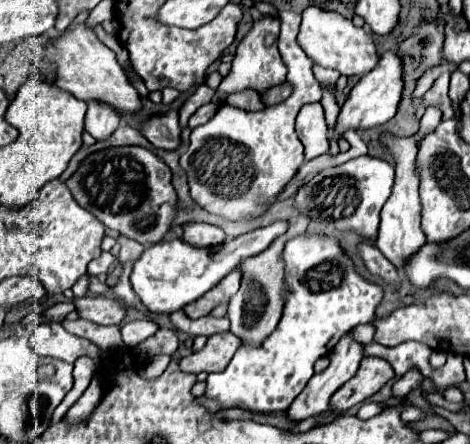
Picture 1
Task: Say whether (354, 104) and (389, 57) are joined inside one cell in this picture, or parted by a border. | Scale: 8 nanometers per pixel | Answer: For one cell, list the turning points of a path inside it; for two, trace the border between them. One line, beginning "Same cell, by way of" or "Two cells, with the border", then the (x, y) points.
Same cell, by way of (363, 100), (376, 94)

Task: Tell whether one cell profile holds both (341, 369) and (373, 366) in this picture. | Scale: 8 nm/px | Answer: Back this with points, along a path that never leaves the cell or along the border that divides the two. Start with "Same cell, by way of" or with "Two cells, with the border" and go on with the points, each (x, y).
Two cells, with the border (330, 410), (331, 397), (339, 387), (342, 387), (349, 379), (353, 378), (353, 375), (357, 374), (364, 357)

